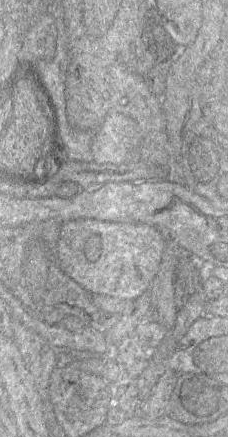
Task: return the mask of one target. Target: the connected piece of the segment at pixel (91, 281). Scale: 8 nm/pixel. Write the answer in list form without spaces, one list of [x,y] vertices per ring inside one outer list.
[[[76,219],[61,224],[56,259],[62,271],[91,294],[134,301],[149,290],[165,249],[166,239],[154,226]]]

